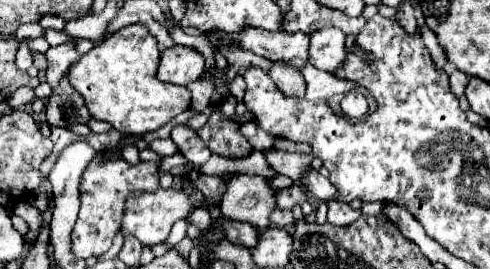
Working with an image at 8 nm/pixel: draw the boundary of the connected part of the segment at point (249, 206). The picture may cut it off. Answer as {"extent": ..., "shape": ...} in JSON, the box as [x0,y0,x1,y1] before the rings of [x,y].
{"extent":[222,173,278,231],"shape":[[[234,173],[222,197],[222,213],[230,219],[254,225],[258,231],[270,227],[270,213],[276,209],[278,189],[270,187],[272,177]]]}

